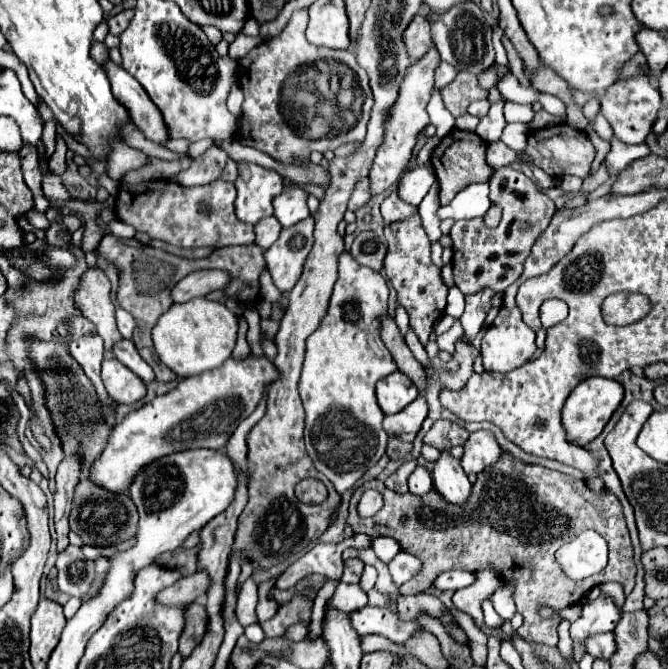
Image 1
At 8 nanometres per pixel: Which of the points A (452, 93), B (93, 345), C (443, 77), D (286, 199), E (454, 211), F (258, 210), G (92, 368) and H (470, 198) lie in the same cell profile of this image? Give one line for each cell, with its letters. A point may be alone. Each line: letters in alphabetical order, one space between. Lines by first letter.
A
B G
C
D
E H
F

